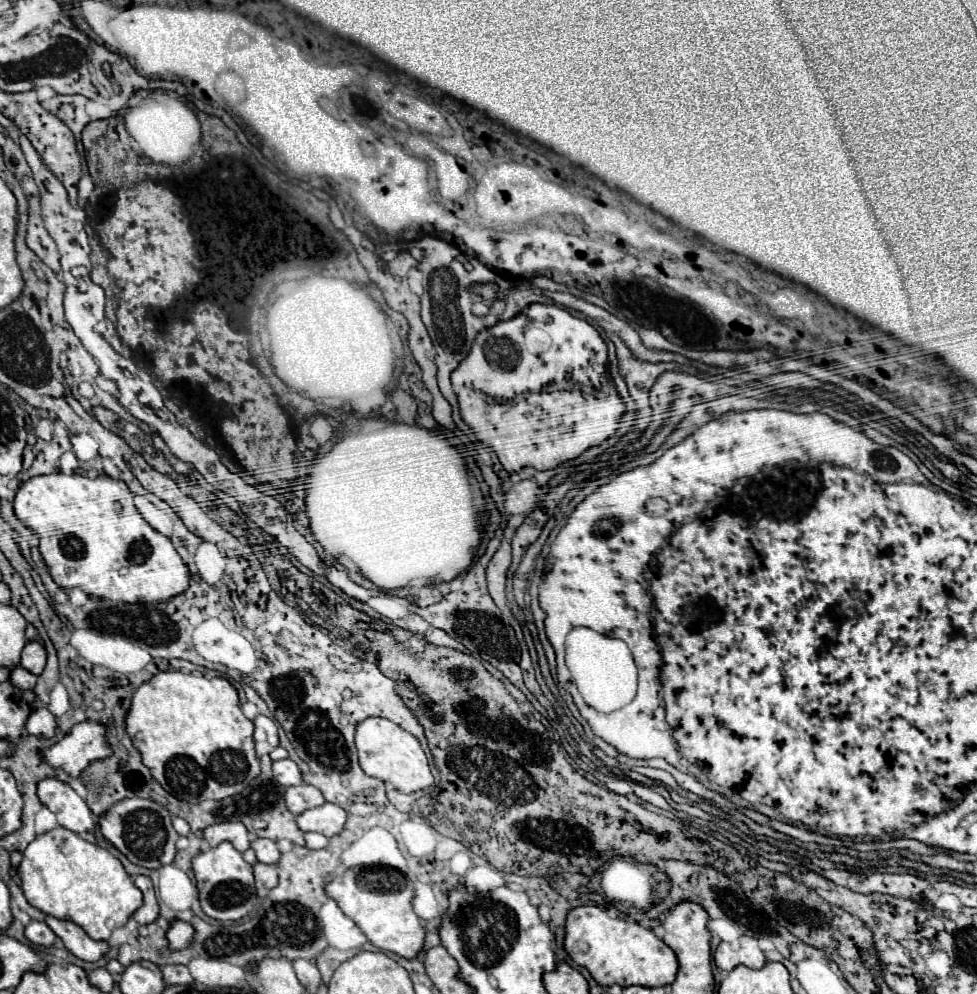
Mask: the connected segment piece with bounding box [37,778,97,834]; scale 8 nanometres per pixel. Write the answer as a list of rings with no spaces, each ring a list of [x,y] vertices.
[[[47,778],[39,782],[39,800],[57,816],[57,822],[75,832],[85,834],[95,830],[95,816],[87,802],[65,782],[57,778]]]

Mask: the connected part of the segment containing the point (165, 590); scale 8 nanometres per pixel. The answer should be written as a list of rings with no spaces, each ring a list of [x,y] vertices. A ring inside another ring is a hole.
[[[47,474],[23,482],[15,494],[15,516],[39,536],[39,552],[51,578],[61,588],[81,588],[87,596],[127,604],[157,604],[187,590],[189,570],[171,540],[153,530],[133,504],[133,494],[121,480],[109,476],[87,478],[81,474]]]

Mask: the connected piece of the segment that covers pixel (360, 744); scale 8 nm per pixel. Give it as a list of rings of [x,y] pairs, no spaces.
[[[365,718],[359,722],[355,730],[355,746],[359,752],[361,770],[367,776],[393,784],[403,794],[411,794],[433,784],[433,774],[419,740],[385,718]]]

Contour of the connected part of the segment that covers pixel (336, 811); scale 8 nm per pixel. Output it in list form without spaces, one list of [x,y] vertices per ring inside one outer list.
[[[327,802],[319,808],[301,812],[297,816],[297,826],[303,832],[319,832],[331,838],[343,830],[345,820],[347,820],[347,812],[343,812],[343,808],[339,808],[337,804]]]

